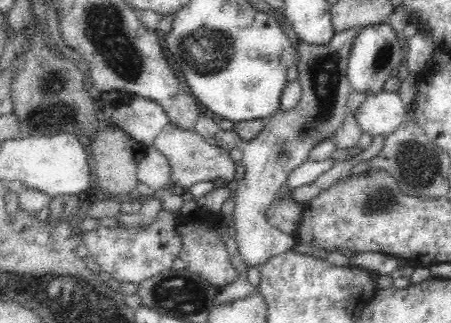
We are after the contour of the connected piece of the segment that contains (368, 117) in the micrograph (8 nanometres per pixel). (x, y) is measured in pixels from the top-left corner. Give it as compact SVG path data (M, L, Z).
M382 91L366 96L353 114L361 133L385 137L400 126L407 110L398 91Z

